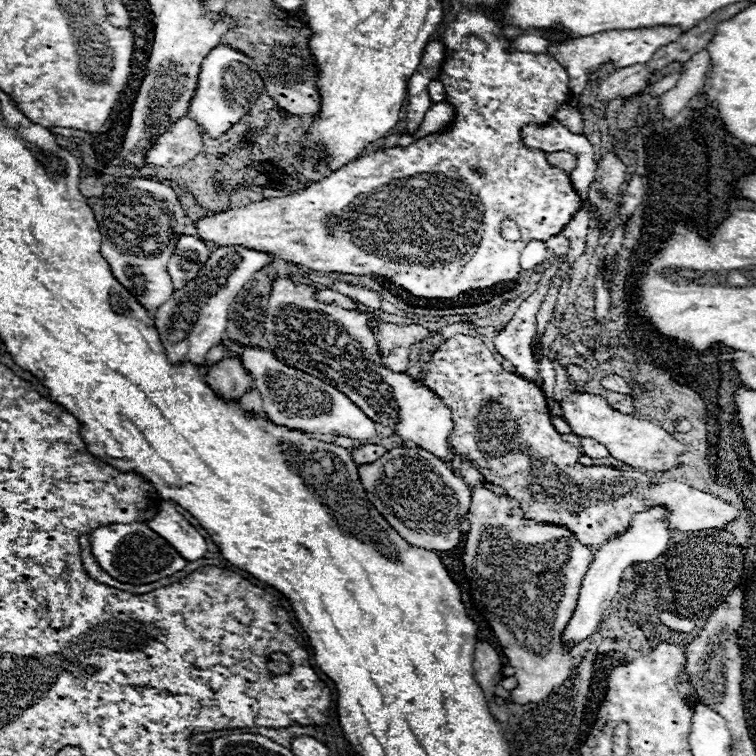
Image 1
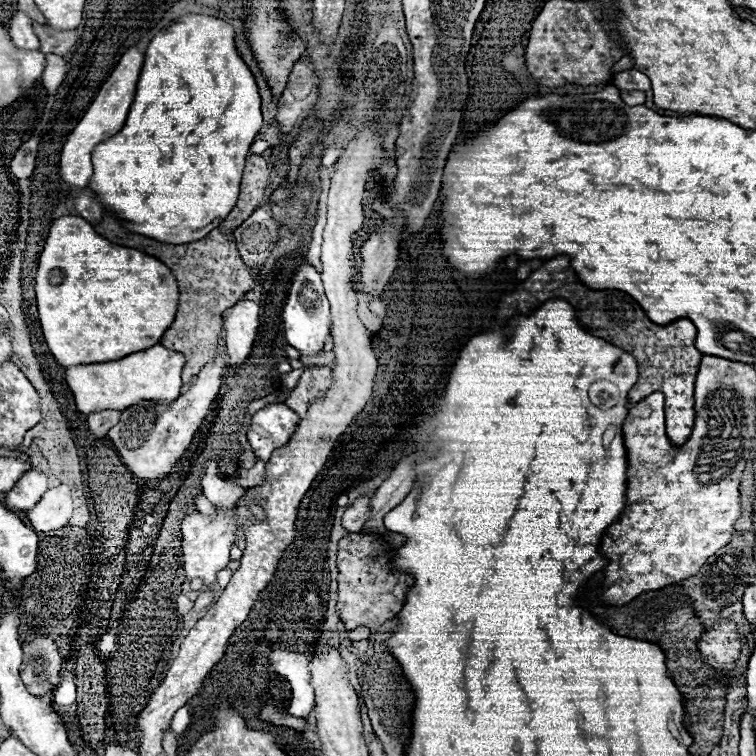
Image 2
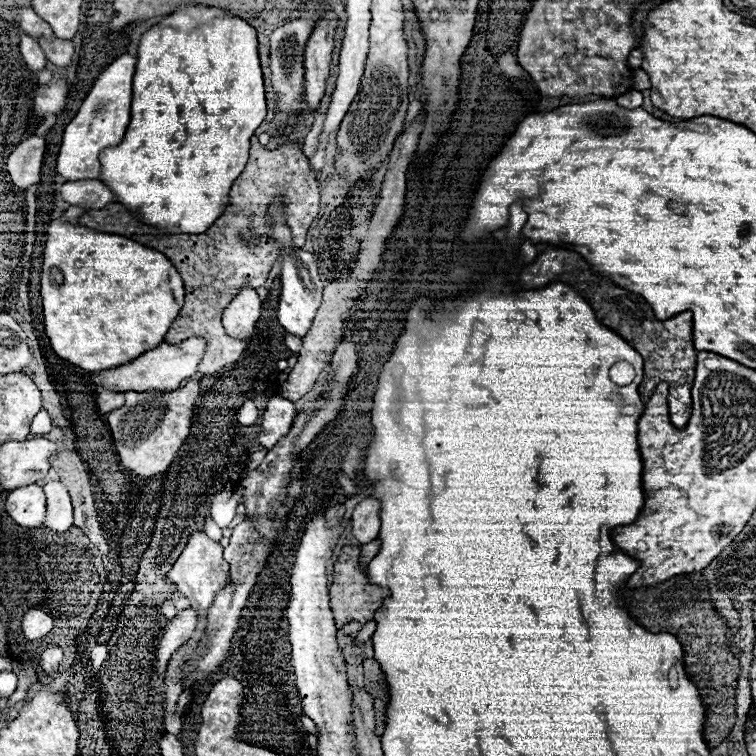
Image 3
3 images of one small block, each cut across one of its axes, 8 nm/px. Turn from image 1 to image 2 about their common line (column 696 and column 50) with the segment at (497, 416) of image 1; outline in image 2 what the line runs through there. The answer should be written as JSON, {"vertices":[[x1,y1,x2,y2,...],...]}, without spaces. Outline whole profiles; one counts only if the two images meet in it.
{"vertices":[[60,484,44,492,40,502,32,510,28,510,28,518,38,532,62,528,68,524,70,516,72,516,72,498,70,488,66,484]]}

